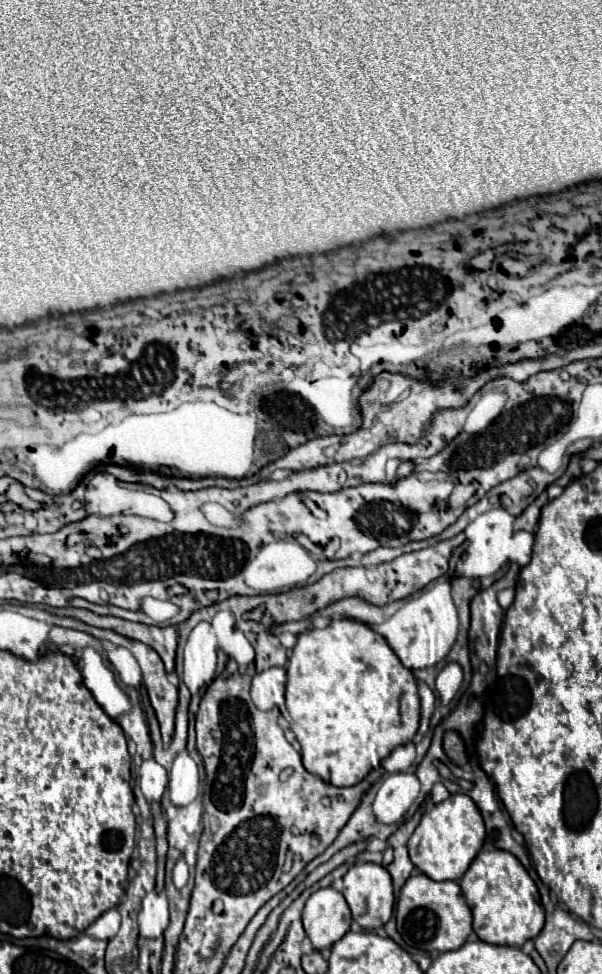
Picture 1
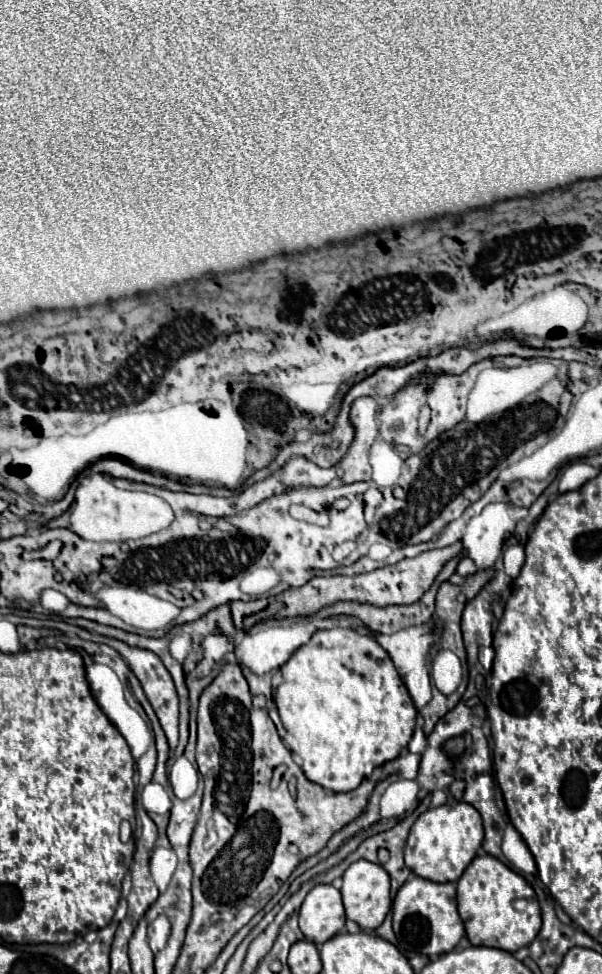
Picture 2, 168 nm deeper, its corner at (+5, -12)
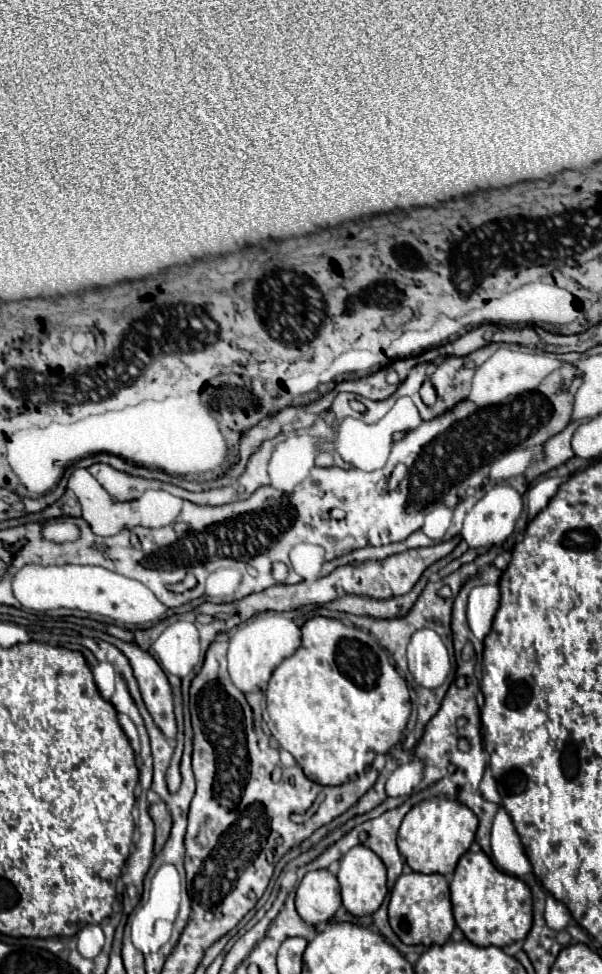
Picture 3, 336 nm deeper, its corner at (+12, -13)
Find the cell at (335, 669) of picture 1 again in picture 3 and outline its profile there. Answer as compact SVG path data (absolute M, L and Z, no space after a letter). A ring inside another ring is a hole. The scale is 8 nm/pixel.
M318 616L302 626L302 642L310 642L310 648L302 644L272 672L266 688L266 710L280 734L276 736L280 746L296 758L304 774L316 784L340 786L350 776L365 771L378 754L386 754L400 742L412 714L408 684L394 668L388 652L366 630Z

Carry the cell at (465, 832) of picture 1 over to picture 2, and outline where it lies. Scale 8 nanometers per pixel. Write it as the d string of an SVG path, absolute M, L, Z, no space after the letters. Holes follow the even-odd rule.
M447 801L441 807L427 809L417 817L409 831L405 845L405 863L407 867L425 879L447 883L457 881L465 867L473 861L477 849L483 841L483 819L479 811L465 801Z

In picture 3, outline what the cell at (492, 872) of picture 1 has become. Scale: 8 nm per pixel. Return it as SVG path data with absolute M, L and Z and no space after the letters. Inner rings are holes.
M466 852L450 878L456 926L474 946L508 946L524 940L532 928L532 894L516 876L498 870L484 852Z

